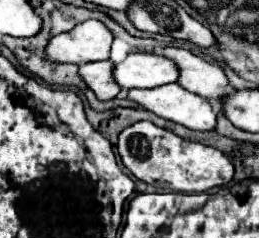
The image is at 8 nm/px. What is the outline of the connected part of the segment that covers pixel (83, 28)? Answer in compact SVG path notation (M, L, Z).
M87 19L73 27L71 33L61 33L47 45L47 59L59 63L91 63L109 59L113 33L97 19Z

